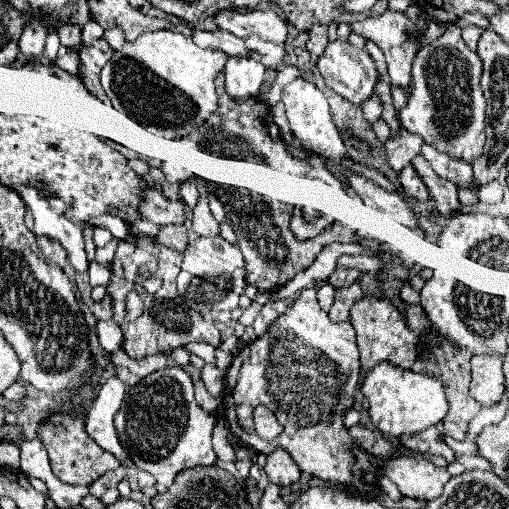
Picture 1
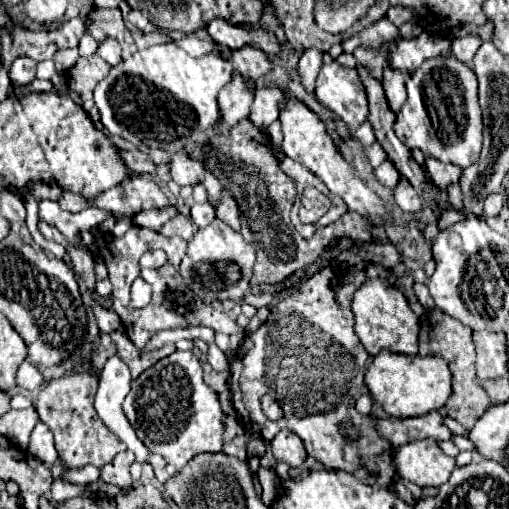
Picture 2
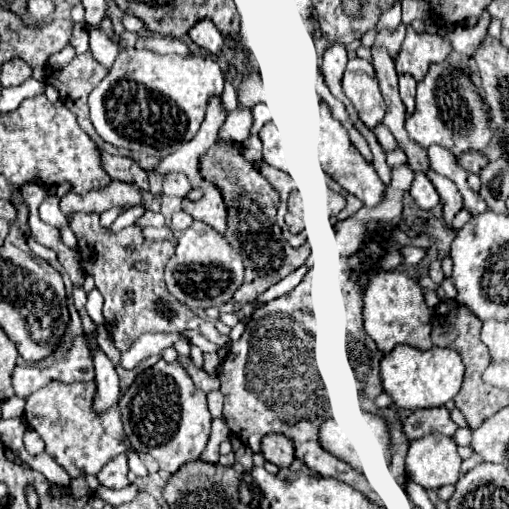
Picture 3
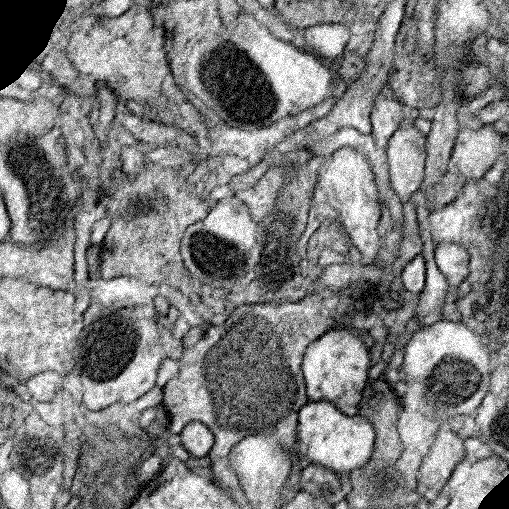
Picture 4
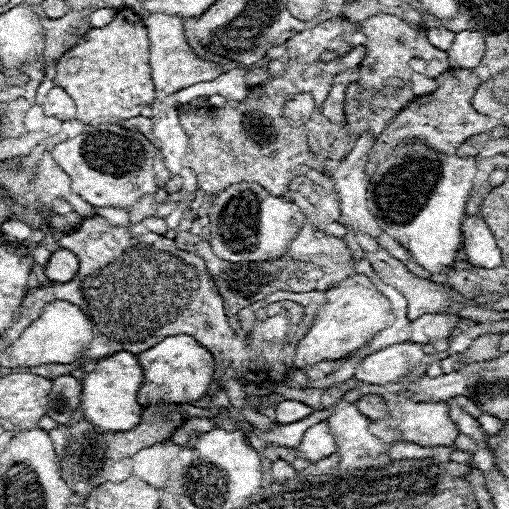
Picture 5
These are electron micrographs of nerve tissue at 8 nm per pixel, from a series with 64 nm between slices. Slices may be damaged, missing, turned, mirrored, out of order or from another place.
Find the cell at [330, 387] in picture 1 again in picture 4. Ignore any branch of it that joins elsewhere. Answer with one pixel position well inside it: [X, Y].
[244, 377]

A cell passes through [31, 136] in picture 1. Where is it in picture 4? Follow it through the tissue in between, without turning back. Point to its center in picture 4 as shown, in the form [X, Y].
[125, 55]

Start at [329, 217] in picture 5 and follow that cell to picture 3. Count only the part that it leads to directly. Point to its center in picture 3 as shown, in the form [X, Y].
[173, 185]

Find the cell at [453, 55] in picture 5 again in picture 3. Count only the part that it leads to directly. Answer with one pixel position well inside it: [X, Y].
[14, 73]

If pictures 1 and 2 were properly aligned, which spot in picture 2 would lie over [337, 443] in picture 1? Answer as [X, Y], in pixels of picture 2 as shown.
[342, 428]

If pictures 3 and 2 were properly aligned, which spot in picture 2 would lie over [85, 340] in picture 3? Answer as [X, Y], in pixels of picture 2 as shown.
[96, 337]

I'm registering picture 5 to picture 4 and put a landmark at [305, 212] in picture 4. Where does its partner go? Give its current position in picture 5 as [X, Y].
[312, 287]

